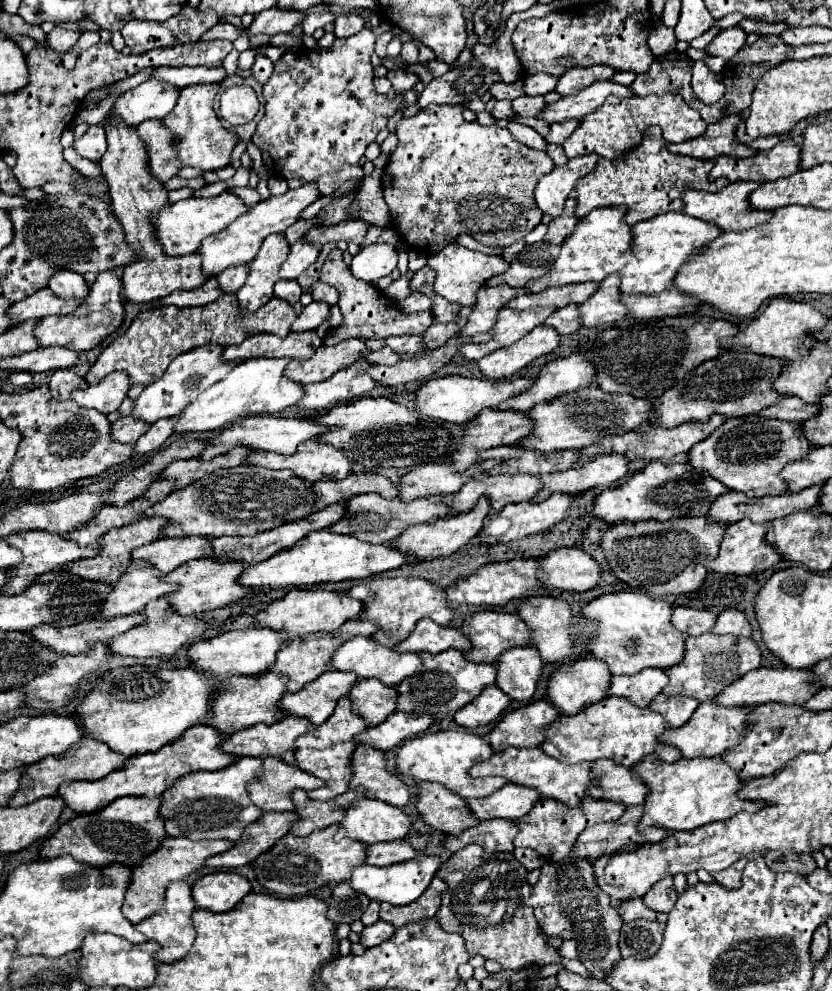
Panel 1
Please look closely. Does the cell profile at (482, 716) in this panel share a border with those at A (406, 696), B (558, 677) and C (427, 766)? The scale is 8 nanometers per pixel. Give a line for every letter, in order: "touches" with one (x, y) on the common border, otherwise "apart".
A: touches (473, 699)
B: apart
C: touches (463, 728)

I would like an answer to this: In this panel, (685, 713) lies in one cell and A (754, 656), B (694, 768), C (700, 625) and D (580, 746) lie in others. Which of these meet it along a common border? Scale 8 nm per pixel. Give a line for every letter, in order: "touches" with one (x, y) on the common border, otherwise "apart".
A: touches (681, 695)
B: apart
C: apart
D: touches (660, 715)

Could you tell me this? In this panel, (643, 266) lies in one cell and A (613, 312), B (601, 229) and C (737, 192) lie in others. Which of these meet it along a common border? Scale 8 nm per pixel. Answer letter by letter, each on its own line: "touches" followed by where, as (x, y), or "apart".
A: touches (620, 283)
B: touches (631, 249)
C: touches (703, 220)

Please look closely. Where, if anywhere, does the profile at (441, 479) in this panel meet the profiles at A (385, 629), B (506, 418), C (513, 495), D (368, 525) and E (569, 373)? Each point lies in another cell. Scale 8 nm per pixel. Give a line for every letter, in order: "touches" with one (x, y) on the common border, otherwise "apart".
A: apart
B: touches (455, 468)
C: touches (453, 493)
D: touches (416, 498)
E: apart

